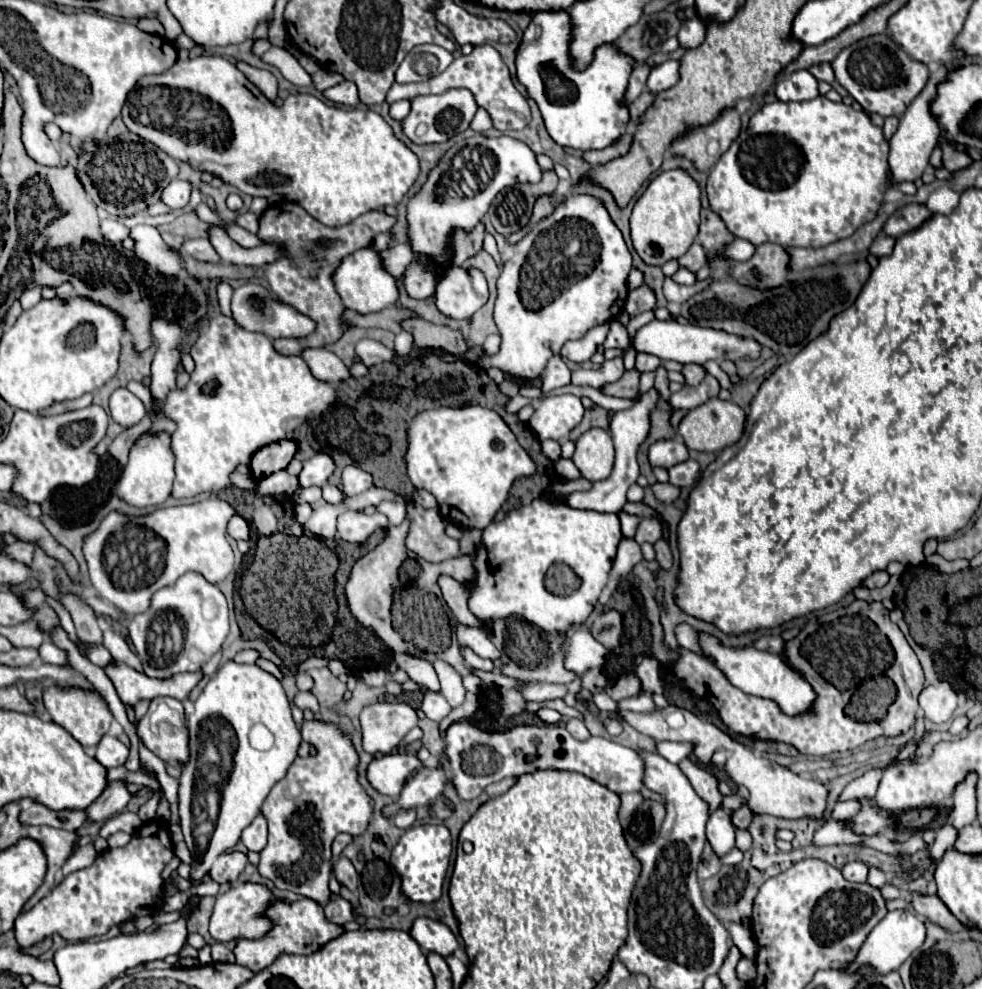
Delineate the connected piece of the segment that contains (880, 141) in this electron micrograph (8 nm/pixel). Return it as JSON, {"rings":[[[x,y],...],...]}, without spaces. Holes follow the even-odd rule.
{"rings":[[[825,96],[807,102],[777,100],[755,112],[747,132],[733,140],[729,150],[721,154],[709,172],[707,196],[711,208],[723,218],[729,232],[755,246],[765,242],[785,248],[827,246],[851,236],[859,226],[877,216],[883,196],[891,188],[887,156],[889,142],[883,138],[883,130],[869,122],[867,112],[857,112],[843,102],[835,104]],[[777,156],[783,160],[783,168],[777,168]]]}

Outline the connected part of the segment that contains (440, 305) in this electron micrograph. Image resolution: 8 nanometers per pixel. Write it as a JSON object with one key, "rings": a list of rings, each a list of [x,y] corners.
{"rings":[[[449,268],[437,286],[437,310],[447,318],[467,320],[487,302],[487,282],[479,270]]]}

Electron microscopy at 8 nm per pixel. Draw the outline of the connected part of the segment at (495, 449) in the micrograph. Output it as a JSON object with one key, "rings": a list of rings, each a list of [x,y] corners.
{"rings":[[[481,406],[463,408],[437,408],[421,412],[409,424],[409,452],[407,452],[407,472],[415,488],[431,492],[437,502],[441,516],[461,528],[485,528],[495,512],[505,504],[509,488],[515,478],[531,474],[533,460],[519,446],[509,426],[493,410]]]}

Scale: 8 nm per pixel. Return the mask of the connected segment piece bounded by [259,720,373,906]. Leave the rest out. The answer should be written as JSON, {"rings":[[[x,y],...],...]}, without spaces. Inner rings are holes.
{"rings":[[[311,720],[303,722],[301,736],[317,748],[317,756],[297,756],[285,778],[281,778],[265,798],[263,814],[269,824],[269,840],[261,850],[259,872],[261,876],[273,880],[279,890],[293,890],[325,906],[331,894],[331,842],[339,832],[349,832],[351,836],[363,834],[373,814],[373,802],[357,782],[355,766],[359,756],[347,734],[333,724]],[[299,810],[311,812],[313,826],[293,822],[293,816]]]}

